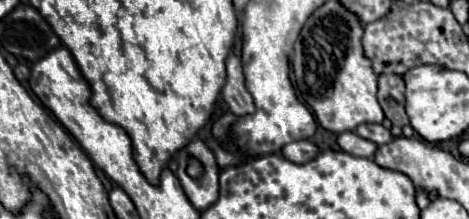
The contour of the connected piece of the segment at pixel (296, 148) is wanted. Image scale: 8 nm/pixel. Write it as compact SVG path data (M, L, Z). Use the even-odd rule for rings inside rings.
M307 139L305 141L293 141L293 143L283 147L283 155L293 163L303 165L307 161L313 161L319 155L319 147Z

